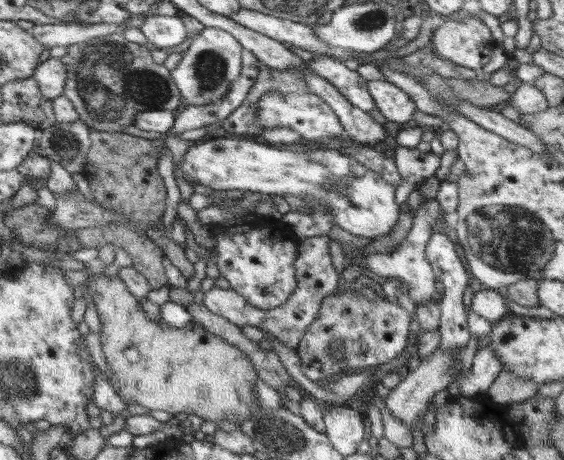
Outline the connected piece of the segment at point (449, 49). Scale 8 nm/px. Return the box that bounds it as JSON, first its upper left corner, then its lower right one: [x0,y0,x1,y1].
[431,16,495,69]

